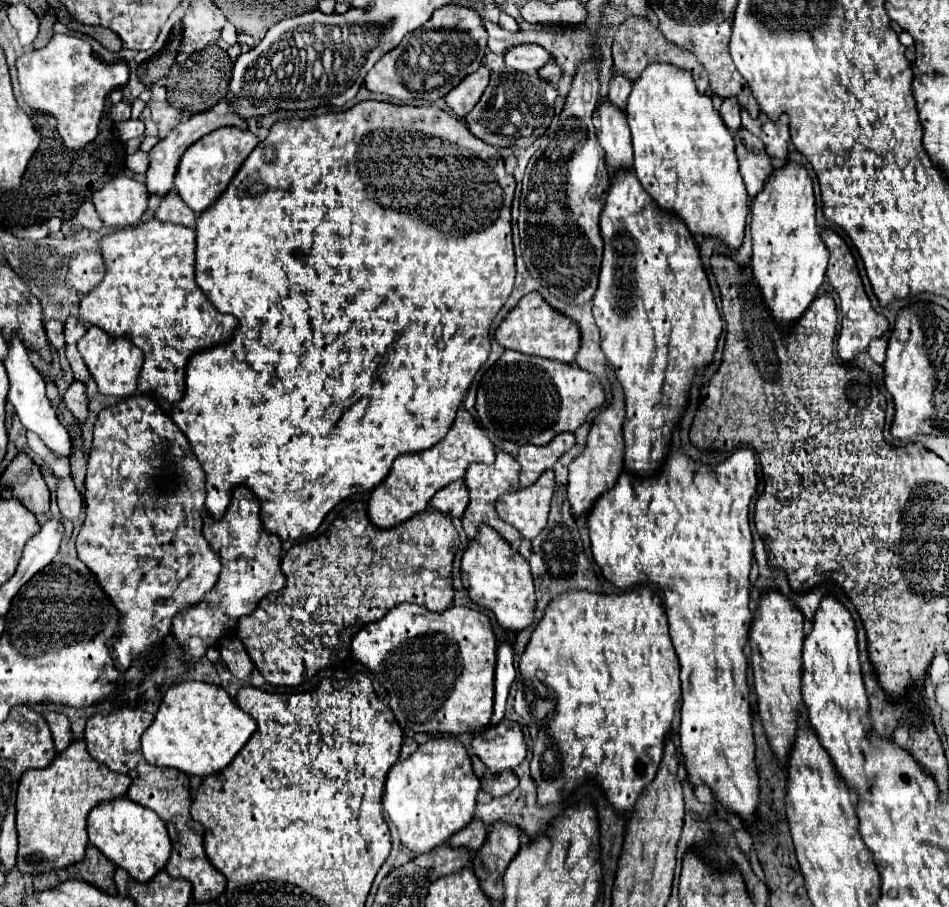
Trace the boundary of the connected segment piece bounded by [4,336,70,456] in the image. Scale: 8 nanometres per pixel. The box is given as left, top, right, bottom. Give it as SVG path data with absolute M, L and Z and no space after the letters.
M18 336L8 340L8 354L4 358L4 368L8 372L10 378L10 392L8 392L8 404L14 406L16 416L20 418L20 422L26 426L26 430L36 432L44 444L58 456L68 456L70 454L70 436L68 430L60 424L60 420L56 418L48 398L46 398L46 386L42 376L38 374L38 370L32 366L32 362L28 360L28 350L26 346L18 340Z

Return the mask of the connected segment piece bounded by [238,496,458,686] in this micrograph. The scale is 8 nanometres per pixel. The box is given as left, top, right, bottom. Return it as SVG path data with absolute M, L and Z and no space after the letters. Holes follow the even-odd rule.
M352 496L344 502L338 518L324 534L300 542L286 552L284 590L268 594L254 614L238 620L238 638L262 676L274 686L290 686L290 674L294 678L298 674L310 678L326 668L342 666L350 658L350 638L354 638L362 626L384 618L390 608L410 602L426 606L430 612L444 612L452 604L452 560L456 546L458 532L452 520L438 510L426 508L404 524L390 530L378 530L366 516L364 496ZM426 570L436 574L424 576L422 572Z

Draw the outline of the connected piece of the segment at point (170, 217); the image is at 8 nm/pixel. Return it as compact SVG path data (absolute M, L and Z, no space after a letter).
M170 190L170 194L166 194L166 198L160 200L156 218L162 222L174 222L188 228L196 228L196 214L182 202L176 190Z

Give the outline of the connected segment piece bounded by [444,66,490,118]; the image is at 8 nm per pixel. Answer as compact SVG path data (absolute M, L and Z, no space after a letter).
M480 66L474 74L468 74L454 90L450 90L450 94L446 94L444 100L458 118L464 118L472 106L476 106L488 86L488 76L490 70L486 66Z

